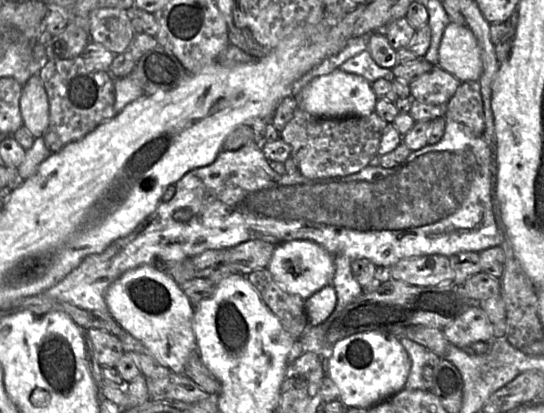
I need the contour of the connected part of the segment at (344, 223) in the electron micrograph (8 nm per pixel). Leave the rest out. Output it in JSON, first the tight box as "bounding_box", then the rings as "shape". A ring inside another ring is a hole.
{"bounding_box":[42,119,502,312],"shape":[[[452,119],[445,120],[445,132],[438,143],[426,144],[421,149],[412,151],[407,159],[398,166],[386,169],[380,165],[368,165],[357,173],[341,177],[310,179],[304,177],[300,172],[293,175],[286,173],[280,175],[271,168],[270,161],[261,150],[261,144],[263,142],[260,143],[260,146],[258,144],[247,144],[237,150],[222,150],[211,164],[192,169],[183,175],[175,184],[176,190],[173,197],[166,202],[160,201],[156,209],[134,231],[115,240],[103,251],[87,256],[80,265],[71,271],[64,279],[42,294],[47,294],[50,297],[66,301],[83,310],[108,312],[105,301],[105,293],[108,287],[124,272],[138,266],[155,264],[160,265],[160,267],[164,269],[161,264],[191,258],[207,250],[226,250],[253,240],[266,241],[275,246],[291,240],[309,240],[322,246],[331,256],[335,253],[340,254],[337,258],[333,258],[335,268],[330,285],[333,286],[337,295],[337,305],[333,312],[341,312],[347,305],[359,297],[363,291],[363,287],[357,282],[352,273],[351,263],[354,260],[368,259],[378,268],[390,269],[399,260],[411,256],[440,254],[452,257],[453,255],[465,251],[481,252],[490,247],[500,246],[502,243],[502,229],[497,225],[493,210],[493,149],[483,136],[473,136],[464,129],[462,124]]]}

